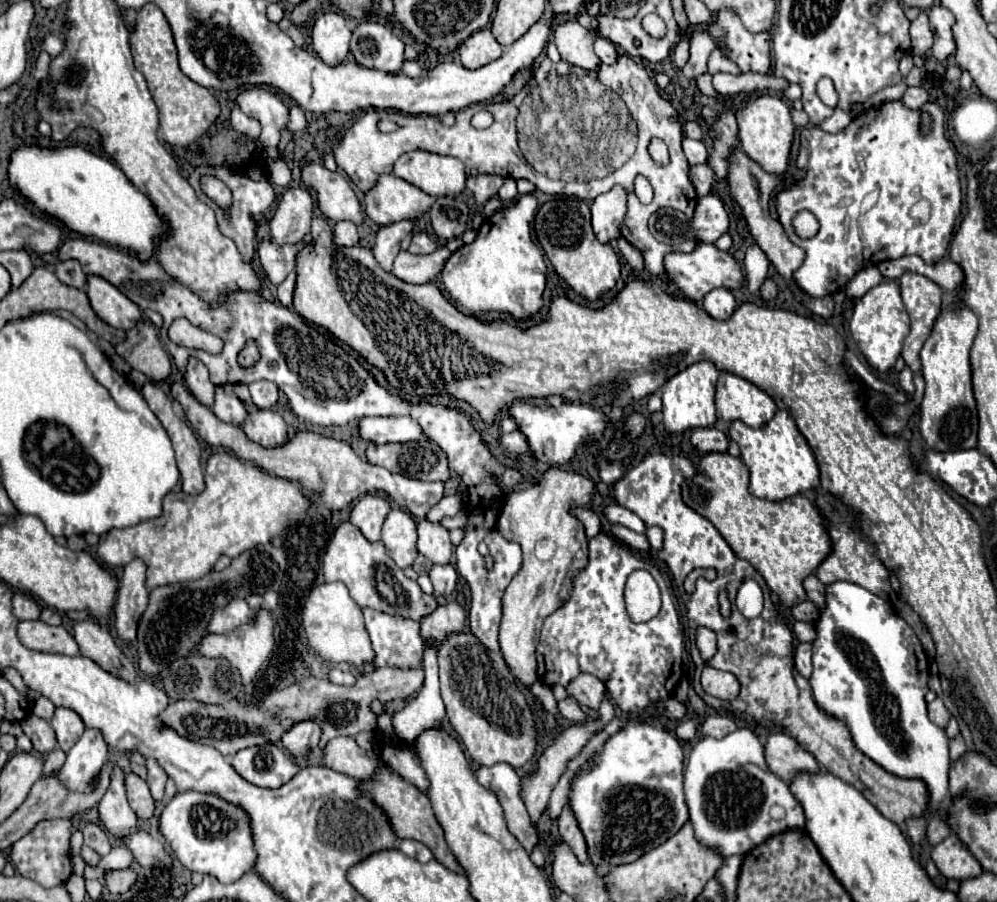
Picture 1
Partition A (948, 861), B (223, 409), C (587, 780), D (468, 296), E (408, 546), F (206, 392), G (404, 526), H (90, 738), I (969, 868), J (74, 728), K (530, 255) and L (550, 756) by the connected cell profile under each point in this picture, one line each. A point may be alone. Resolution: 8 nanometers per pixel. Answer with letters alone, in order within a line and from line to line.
A I
B
C
D K
E G
F
H
J
L

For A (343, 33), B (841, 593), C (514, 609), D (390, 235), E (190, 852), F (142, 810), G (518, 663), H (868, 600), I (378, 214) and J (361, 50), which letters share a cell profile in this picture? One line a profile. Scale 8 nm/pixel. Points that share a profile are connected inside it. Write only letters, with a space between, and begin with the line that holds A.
A
B H
C G
D
E
F
I
J

